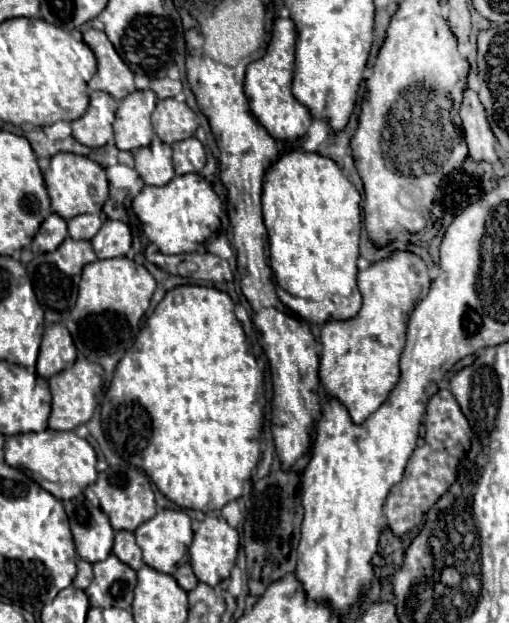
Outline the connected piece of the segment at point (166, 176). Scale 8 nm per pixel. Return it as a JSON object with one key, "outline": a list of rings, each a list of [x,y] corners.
{"outline":[[[153,138],[153,142],[145,148],[133,150],[135,170],[149,186],[165,186],[173,180],[173,160],[171,160],[171,146]]]}

